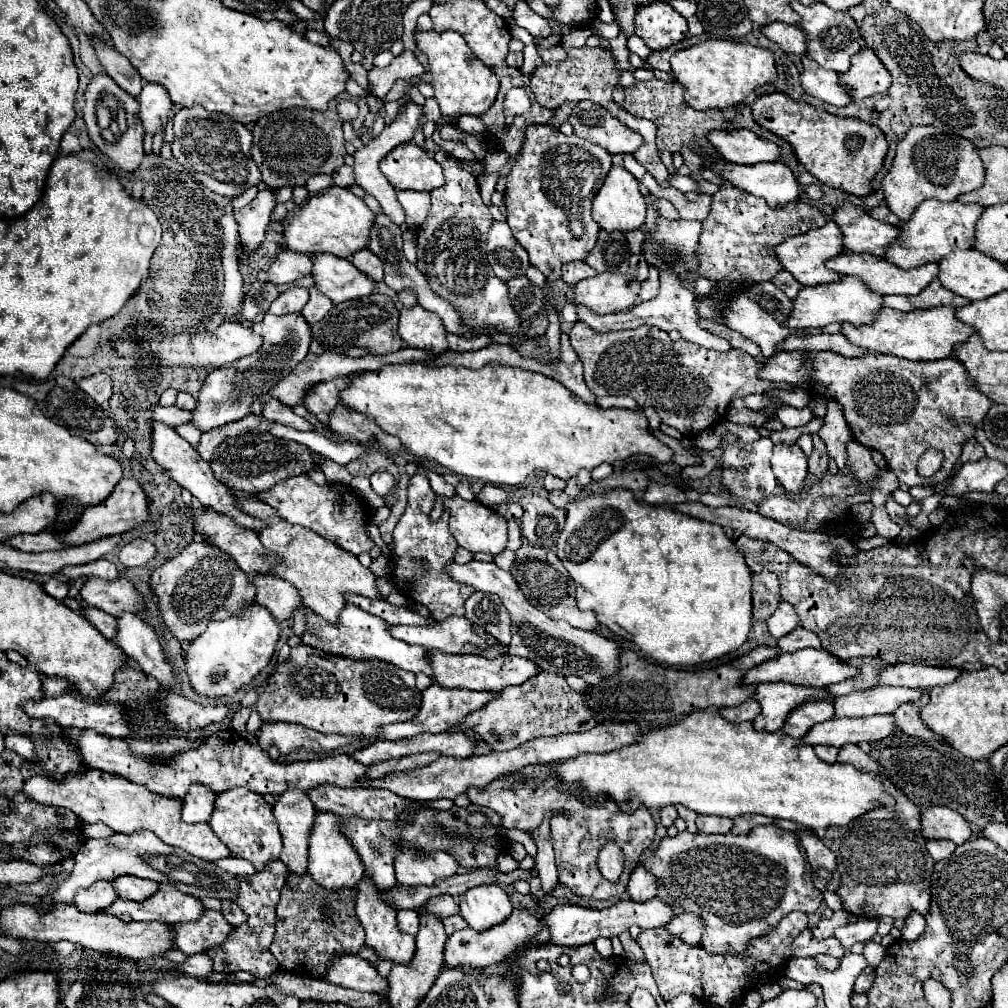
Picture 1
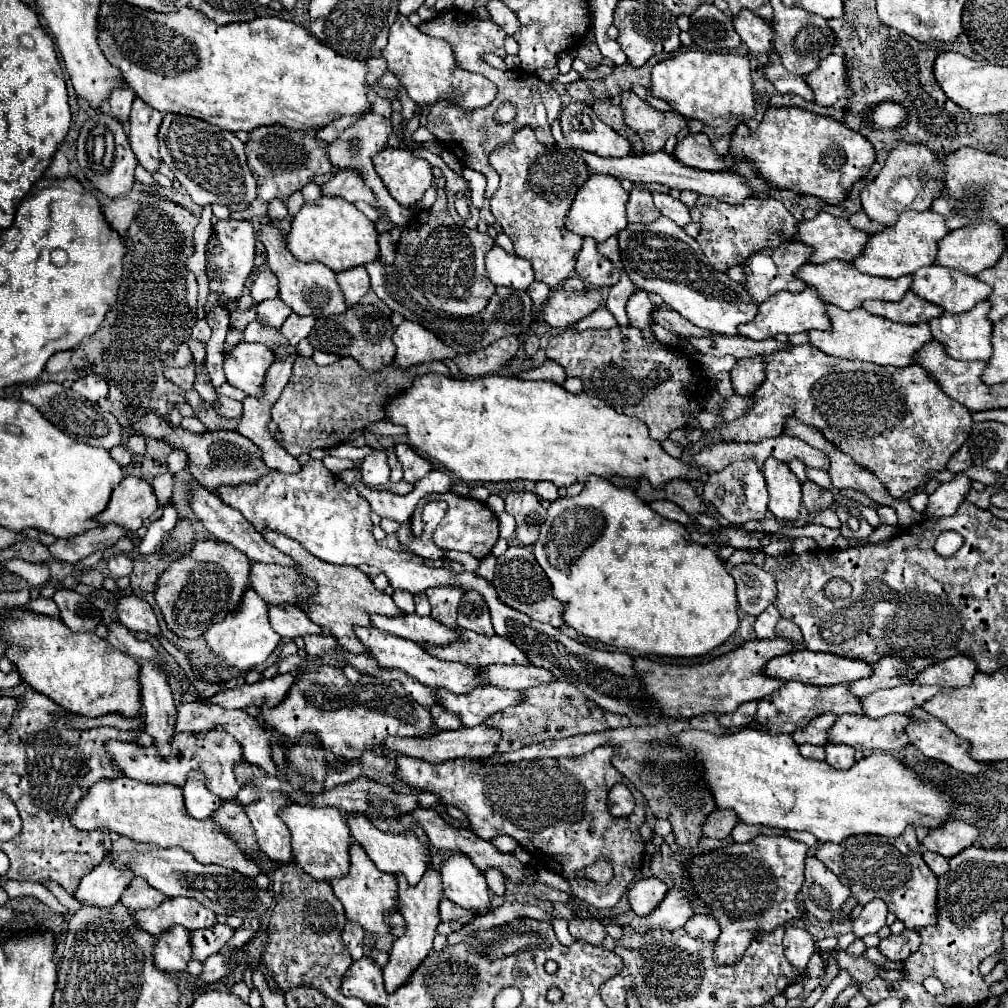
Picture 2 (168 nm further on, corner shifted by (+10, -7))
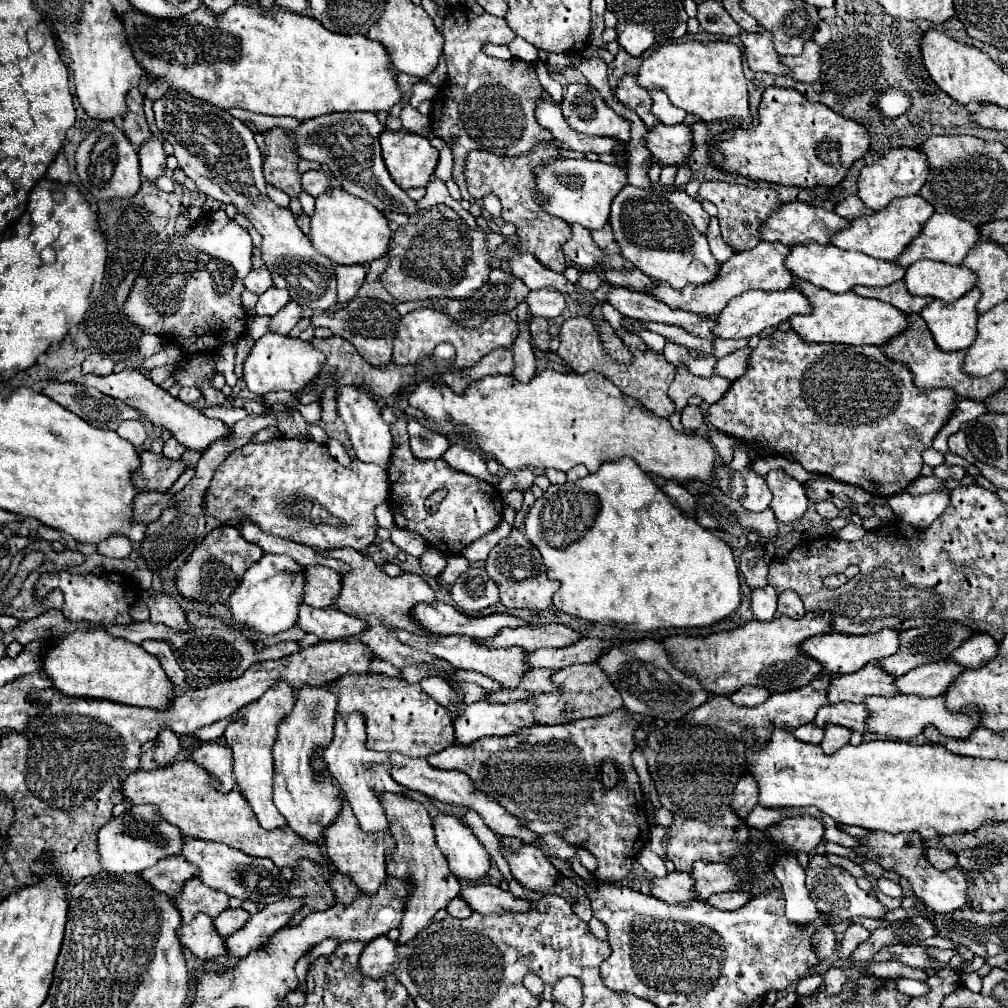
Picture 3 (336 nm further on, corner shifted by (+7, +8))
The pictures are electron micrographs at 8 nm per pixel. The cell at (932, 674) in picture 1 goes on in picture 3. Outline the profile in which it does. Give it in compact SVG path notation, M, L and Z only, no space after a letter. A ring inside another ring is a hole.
M980 633L968 639L964 645L960 645L952 653L952 659L964 665L966 669L978 669L988 661L992 661L996 655L998 655L998 641L994 641L994 637L990 637L988 633Z

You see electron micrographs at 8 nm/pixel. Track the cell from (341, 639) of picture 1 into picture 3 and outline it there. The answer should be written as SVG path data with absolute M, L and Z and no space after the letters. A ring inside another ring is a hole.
M398 631L398 639L414 649L422 649L434 657L440 657L448 663L452 663L456 669L470 669L470 671L478 671L482 675L488 675L490 679L506 685L508 689L514 689L514 685L518 685L522 681L522 677L530 671L528 663L526 663L526 651L520 647L504 647L504 649L492 649L492 647L484 647L482 643L478 643L474 637L464 637L464 635L450 635L450 637L424 637L424 635L412 635L408 631Z

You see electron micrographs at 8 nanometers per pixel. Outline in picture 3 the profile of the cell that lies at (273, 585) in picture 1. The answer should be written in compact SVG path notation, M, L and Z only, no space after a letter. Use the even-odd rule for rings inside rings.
M302 605L298 625L306 633L314 633L322 641L354 637L370 627L366 621L352 617L352 615L346 615L346 613L338 611L336 607L314 609L310 605Z

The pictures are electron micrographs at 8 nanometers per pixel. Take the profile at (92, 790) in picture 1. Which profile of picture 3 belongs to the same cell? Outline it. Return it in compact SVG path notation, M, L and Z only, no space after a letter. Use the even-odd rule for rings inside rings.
M176 761L174 765L160 767L154 771L134 771L126 777L122 785L124 797L132 805L146 805L154 803L158 805L162 817L170 821L172 825L180 827L186 837L204 839L204 841L220 841L228 847L240 849L242 853L248 853L252 857L268 857L272 859L280 869L298 869L300 859L310 859L318 867L328 869L330 873L330 887L336 893L336 899L342 903L350 903L356 895L356 885L350 877L342 875L330 859L322 853L318 843L304 841L300 835L296 835L290 827L266 831L260 827L252 807L248 805L246 797L242 797L240 791L222 793L220 781L214 779L204 767L196 765L194 761Z

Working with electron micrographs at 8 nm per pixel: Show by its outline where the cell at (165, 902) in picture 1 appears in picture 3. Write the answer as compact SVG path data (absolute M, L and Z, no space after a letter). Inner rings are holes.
M190 879L184 885L180 897L176 897L176 905L182 913L182 923L190 923L196 913L208 913L210 917L218 917L228 909L228 895L224 891L212 889L204 885L200 879Z

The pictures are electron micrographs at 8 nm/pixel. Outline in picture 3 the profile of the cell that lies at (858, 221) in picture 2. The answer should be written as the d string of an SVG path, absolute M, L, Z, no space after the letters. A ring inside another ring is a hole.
M856 195L846 197L844 201L840 201L834 211L836 211L838 215L842 215L844 219L854 219L854 217L862 217L862 215L868 215L868 213L870 213Z

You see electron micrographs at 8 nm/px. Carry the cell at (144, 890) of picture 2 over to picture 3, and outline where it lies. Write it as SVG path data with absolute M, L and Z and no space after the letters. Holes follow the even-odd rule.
M182 855L178 857L164 857L154 867L144 869L142 877L154 885L160 893L166 893L170 897L178 897L182 893L184 881L198 877L198 867L186 861Z

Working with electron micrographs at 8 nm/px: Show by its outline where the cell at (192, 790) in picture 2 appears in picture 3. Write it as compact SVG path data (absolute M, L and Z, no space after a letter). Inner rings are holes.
M202 743L192 753L192 759L222 781L222 793L228 793L236 787L236 777L232 771L232 749L228 745Z

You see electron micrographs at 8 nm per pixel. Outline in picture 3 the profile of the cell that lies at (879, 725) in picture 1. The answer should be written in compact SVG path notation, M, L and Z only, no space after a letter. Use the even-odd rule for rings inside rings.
M896 695L896 697L868 697L866 699L868 709L872 711L872 717L868 721L870 733L886 735L890 741L908 741L918 737L924 727L932 725L942 735L952 739L968 739L976 727L980 727L980 709L976 705L968 705L960 711L950 711L944 705L944 697L932 697L924 699L918 695Z

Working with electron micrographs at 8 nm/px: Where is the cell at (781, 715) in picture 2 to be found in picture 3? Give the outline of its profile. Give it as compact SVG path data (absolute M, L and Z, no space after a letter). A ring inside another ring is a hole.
M878 661L874 665L866 665L866 669L860 669L858 673L852 673L850 677L836 675L828 689L830 703L864 703L870 695L882 695L882 697L894 697L898 695L898 687L894 685L896 677L886 673Z

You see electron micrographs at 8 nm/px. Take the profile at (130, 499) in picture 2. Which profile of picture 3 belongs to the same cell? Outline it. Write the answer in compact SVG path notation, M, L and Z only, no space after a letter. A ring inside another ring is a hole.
M140 451L140 469L136 471L134 483L142 491L150 489L170 489L174 481L184 473L186 463L182 459L172 461L164 455L156 455L152 451Z

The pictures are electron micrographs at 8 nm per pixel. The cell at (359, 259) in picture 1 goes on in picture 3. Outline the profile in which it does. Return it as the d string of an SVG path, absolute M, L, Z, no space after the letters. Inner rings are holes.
M336 265L336 279L338 279L338 289L336 289L336 303L346 305L350 299L356 297L358 289L364 283L366 277L366 269L364 265Z

